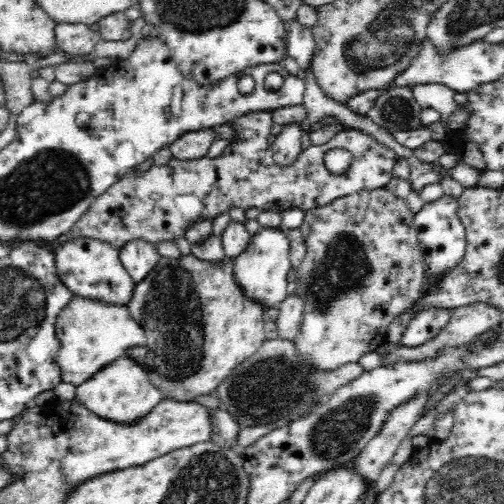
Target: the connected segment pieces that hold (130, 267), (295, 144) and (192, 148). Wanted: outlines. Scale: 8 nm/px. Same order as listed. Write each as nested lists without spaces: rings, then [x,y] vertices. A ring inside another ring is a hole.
[[[142,240],[129,242],[119,250],[119,254],[122,264],[136,283],[144,280],[162,258],[155,245]]]
[[[300,123],[283,125],[271,144],[274,164],[280,167],[290,166],[302,152],[302,130]]]
[[[212,128],[202,130],[192,130],[192,132],[184,132],[178,138],[169,144],[171,154],[182,160],[194,160],[194,158],[202,158],[210,153],[211,143],[219,139],[216,131]]]

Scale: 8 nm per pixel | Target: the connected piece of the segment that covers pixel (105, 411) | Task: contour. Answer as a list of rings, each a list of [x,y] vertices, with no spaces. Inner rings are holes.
[[[126,354],[108,365],[100,372],[93,374],[88,381],[76,386],[74,400],[103,421],[114,425],[132,426],[144,420],[162,400],[163,395],[148,381],[148,375],[136,361]]]

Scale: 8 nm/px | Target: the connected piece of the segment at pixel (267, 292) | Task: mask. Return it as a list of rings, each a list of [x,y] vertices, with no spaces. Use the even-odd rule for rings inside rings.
[[[263,227],[252,235],[248,248],[231,259],[230,269],[234,282],[246,300],[254,301],[254,304],[262,305],[262,309],[267,310],[280,304],[289,295],[288,270],[292,267],[289,250],[288,237],[282,228]]]

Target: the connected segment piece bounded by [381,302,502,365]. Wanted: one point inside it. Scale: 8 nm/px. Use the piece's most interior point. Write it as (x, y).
(467, 322)

